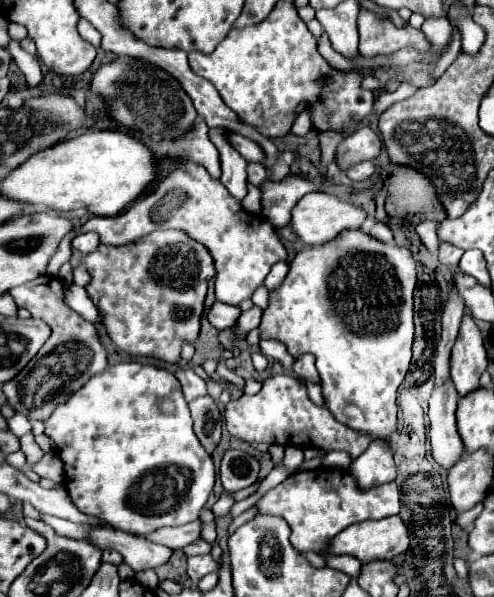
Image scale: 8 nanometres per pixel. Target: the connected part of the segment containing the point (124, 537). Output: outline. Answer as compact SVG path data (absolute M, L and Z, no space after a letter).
M112 529L112 545L106 549L114 549L118 551L124 561L134 569L134 571L144 571L144 569L156 569L160 565L164 565L170 555L172 549L146 541L144 537L136 537L118 529Z

